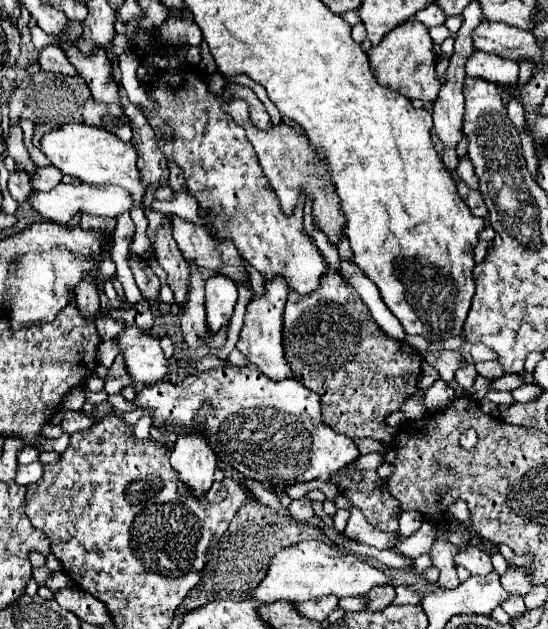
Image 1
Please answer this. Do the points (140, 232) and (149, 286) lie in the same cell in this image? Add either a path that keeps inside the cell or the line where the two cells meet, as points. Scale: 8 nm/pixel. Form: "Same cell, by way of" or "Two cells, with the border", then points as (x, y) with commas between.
Two cells, with the border (133, 254), (140, 256), (144, 261), (146, 261), (149, 264), (149, 267), (153, 270), (153, 272), (155, 272), (156, 276), (158, 276), (162, 284)

